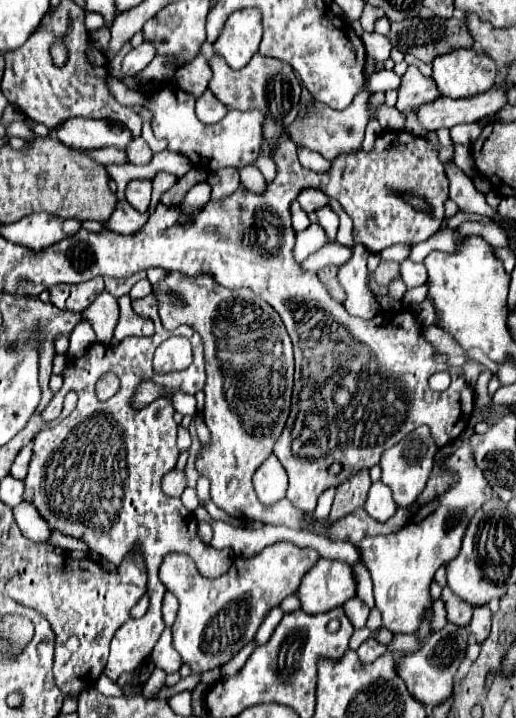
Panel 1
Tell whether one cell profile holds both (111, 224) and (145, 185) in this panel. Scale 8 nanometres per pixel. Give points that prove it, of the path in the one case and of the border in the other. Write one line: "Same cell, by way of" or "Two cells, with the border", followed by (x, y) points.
Two cells, with the border (126, 199), (139, 213), (142, 214), (145, 214), (150, 209), (151, 205)

